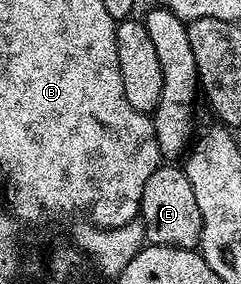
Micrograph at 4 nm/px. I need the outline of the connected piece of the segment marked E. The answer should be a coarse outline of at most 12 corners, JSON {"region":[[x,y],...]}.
{"region":[[183,166],[142,189],[139,222],[157,247],[199,248],[202,212]]}

